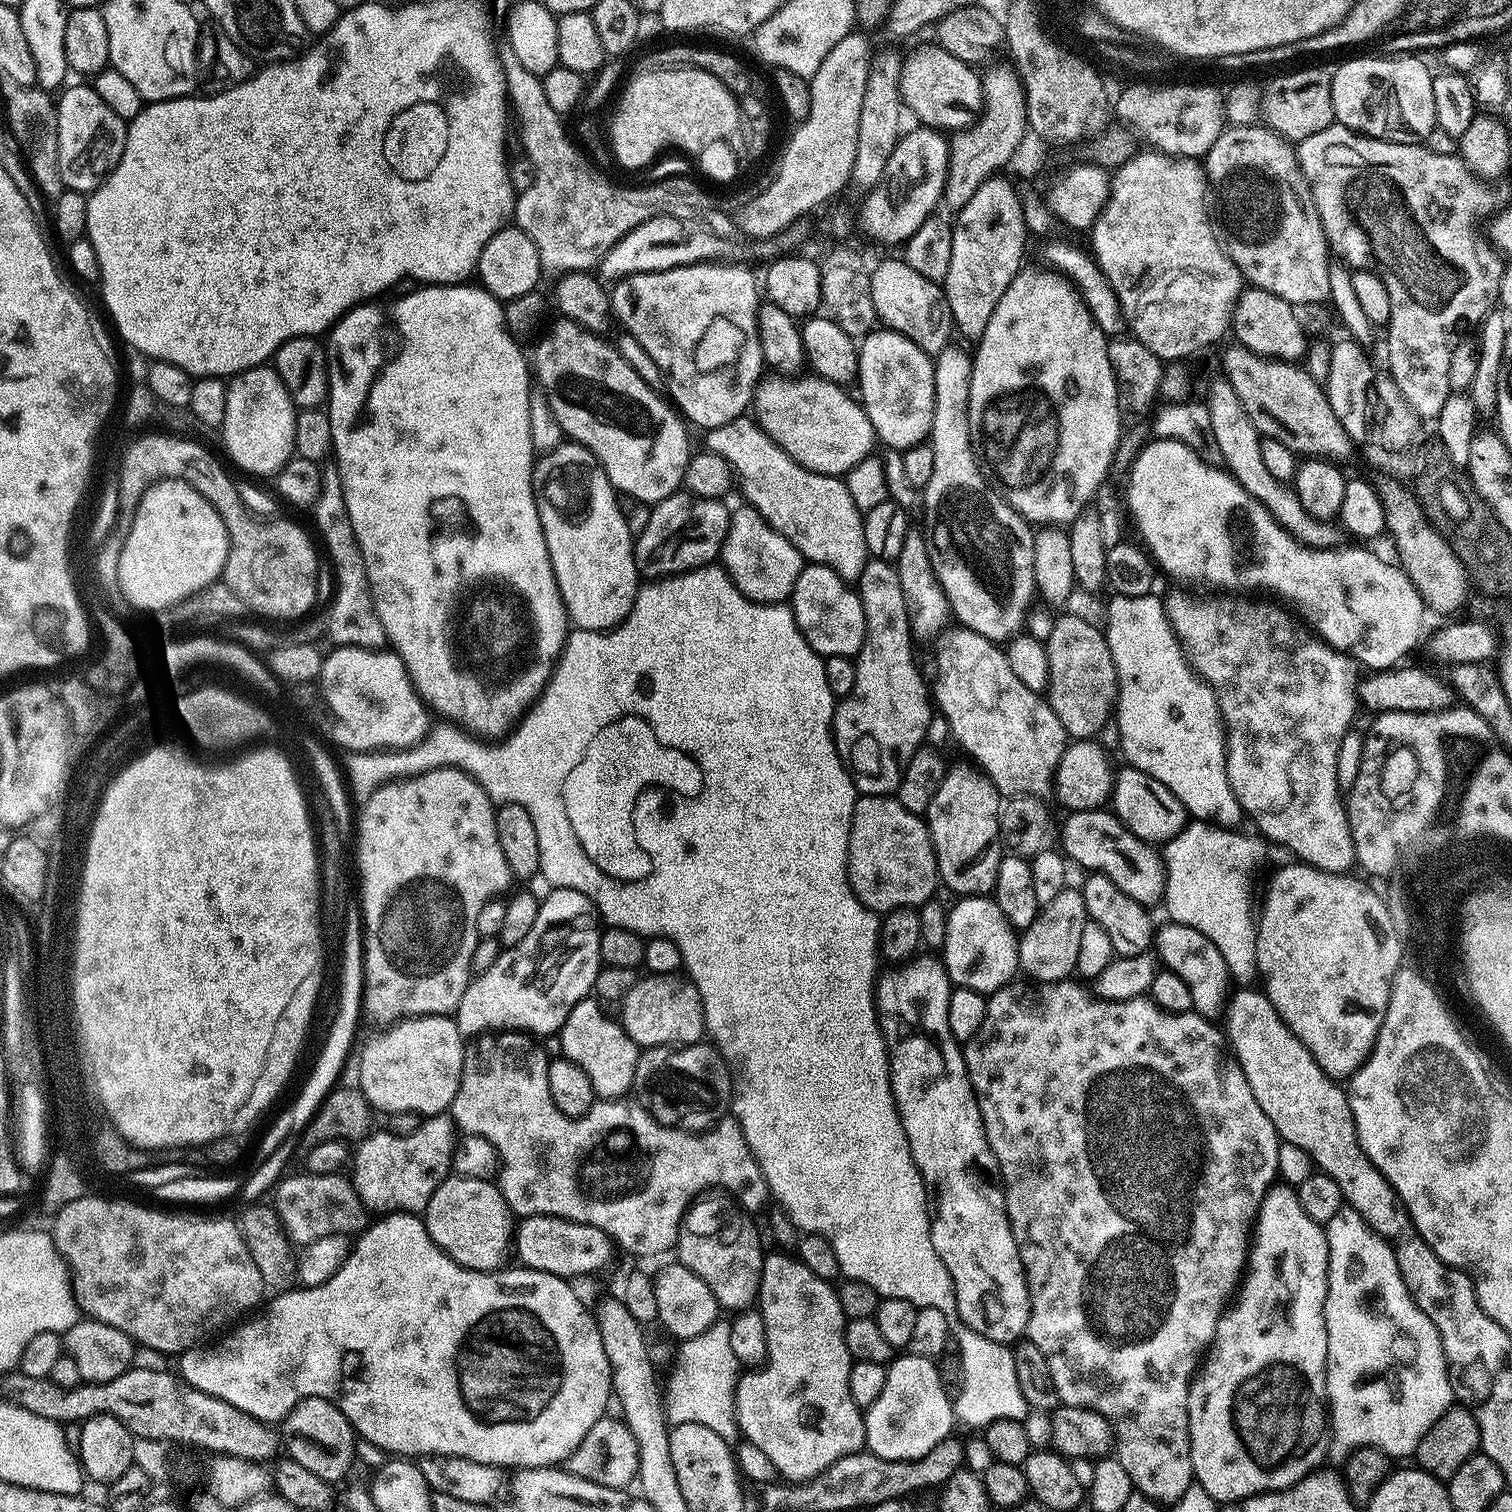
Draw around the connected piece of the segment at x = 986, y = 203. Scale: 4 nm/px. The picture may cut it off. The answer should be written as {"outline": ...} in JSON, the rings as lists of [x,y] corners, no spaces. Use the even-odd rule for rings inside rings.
{"outline":[[[993,178],[978,186],[974,198],[955,213],[950,270],[946,270],[946,278],[942,281],[953,329],[971,342],[979,341],[986,330],[986,322],[990,322],[990,314],[994,314],[994,306],[998,306],[998,298],[1006,294],[1006,286],[1010,286],[1013,278],[1021,272],[1024,239],[1030,236],[1024,224],[1017,189],[1000,179]]]}

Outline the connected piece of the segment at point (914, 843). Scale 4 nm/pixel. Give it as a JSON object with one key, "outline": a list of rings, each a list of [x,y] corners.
{"outline":[[[861,795],[854,806],[854,818],[850,822],[850,846],[848,847],[848,881],[854,894],[870,911],[877,914],[893,912],[899,908],[919,909],[937,895],[936,855],[927,823],[915,816],[906,806],[896,801],[895,795]]]}

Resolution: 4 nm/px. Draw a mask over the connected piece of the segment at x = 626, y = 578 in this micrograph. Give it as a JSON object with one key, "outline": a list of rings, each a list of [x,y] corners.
{"outline":[[[565,442],[557,446],[555,452],[547,453],[546,458],[541,459],[538,466],[532,470],[532,489],[536,495],[536,505],[538,506],[538,514],[542,522],[542,534],[546,538],[546,550],[550,554],[550,562],[554,570],[554,578],[556,585],[560,591],[560,597],[564,603],[564,609],[568,612],[568,619],[576,628],[585,628],[591,632],[606,632],[609,628],[615,628],[617,624],[621,624],[630,614],[630,610],[636,601],[636,593],[640,591],[642,577],[636,567],[636,550],[634,547],[634,537],[630,534],[630,526],[628,525],[628,517],[625,509],[620,509],[618,493],[613,488],[610,478],[606,478],[606,470],[602,470],[596,463],[594,454],[590,454],[586,450],[586,446],[575,442]]]}

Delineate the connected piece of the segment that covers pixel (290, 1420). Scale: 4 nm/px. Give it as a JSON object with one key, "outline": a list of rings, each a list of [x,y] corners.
{"outline":[[[317,1396],[300,1400],[282,1422],[283,1428],[283,1451],[294,1462],[298,1462],[298,1466],[310,1470],[310,1474],[318,1474],[318,1478],[329,1482],[337,1482],[336,1480],[347,1474],[348,1467],[356,1456],[358,1437],[346,1414],[342,1414],[342,1410],[334,1406],[334,1402]]]}

